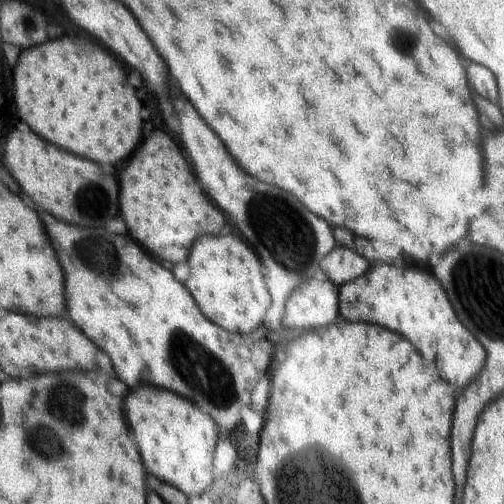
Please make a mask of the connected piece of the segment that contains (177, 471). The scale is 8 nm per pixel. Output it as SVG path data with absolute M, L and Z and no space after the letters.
M142 384L122 398L132 442L138 446L142 462L152 476L168 482L187 497L199 496L206 488L220 488L213 476L219 430L210 416L183 396L150 384Z

